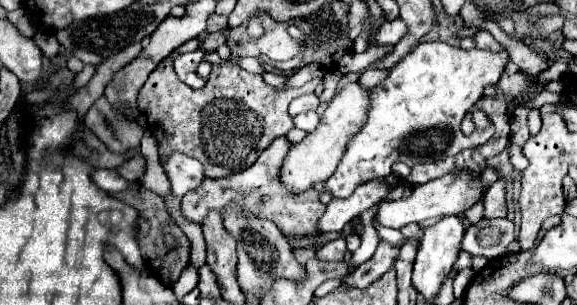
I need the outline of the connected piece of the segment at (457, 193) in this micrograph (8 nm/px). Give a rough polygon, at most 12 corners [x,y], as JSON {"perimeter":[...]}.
{"perimeter":[[442,176],[382,202],[386,228],[462,214],[480,200],[478,176]]}

